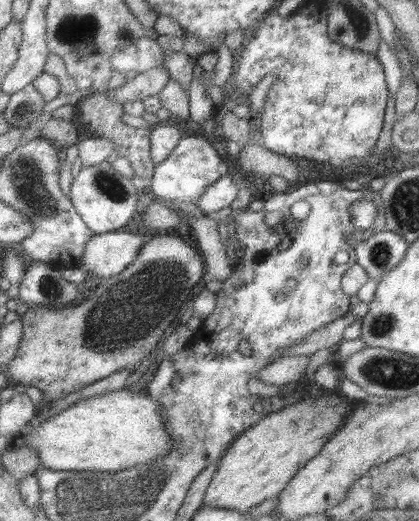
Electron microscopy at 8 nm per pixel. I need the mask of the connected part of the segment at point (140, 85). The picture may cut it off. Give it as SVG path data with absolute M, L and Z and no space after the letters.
M163 65L140 73L121 89L109 90L107 94L109 98L123 102L123 105L136 99L145 101L151 95L160 94L171 79L170 71Z

